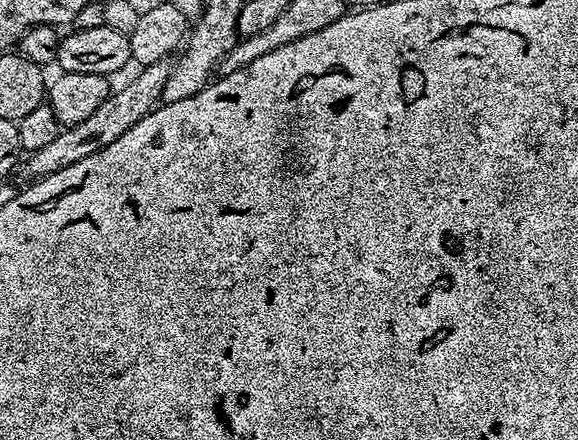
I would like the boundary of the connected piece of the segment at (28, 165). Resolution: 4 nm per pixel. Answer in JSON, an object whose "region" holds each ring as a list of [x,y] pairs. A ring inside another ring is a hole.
{"region":[[[159,60],[153,64],[145,64],[139,69],[140,73],[133,78],[129,84],[118,87],[108,95],[106,102],[90,114],[90,118],[85,118],[83,122],[78,122],[73,128],[64,128],[54,138],[54,142],[49,142],[47,146],[42,146],[42,150],[27,153],[26,159],[22,164],[22,172],[29,177],[29,181],[41,180],[43,176],[54,174],[74,162],[82,162],[82,158],[90,158],[90,154],[98,154],[110,142],[122,138],[130,126],[142,122],[146,114],[150,114],[164,100],[164,87],[172,73],[172,64],[168,60]]]}

